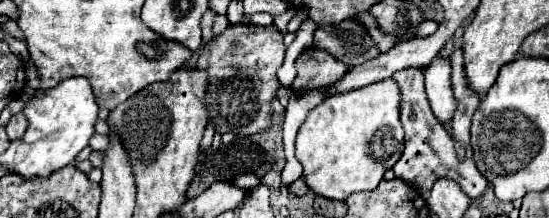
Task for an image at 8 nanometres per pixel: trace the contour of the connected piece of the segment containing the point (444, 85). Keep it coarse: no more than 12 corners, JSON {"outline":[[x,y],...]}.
{"outline":[[436,55],[424,69],[434,117],[446,125],[456,111],[452,65]]}

